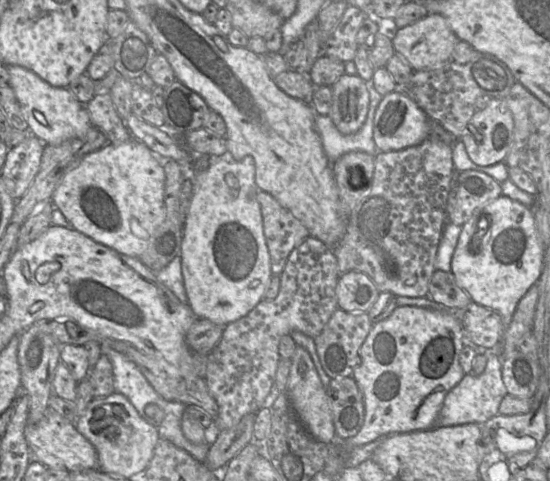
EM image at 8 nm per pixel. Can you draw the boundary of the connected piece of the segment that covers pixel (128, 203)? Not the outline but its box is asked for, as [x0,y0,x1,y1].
[51,141,165,258]

